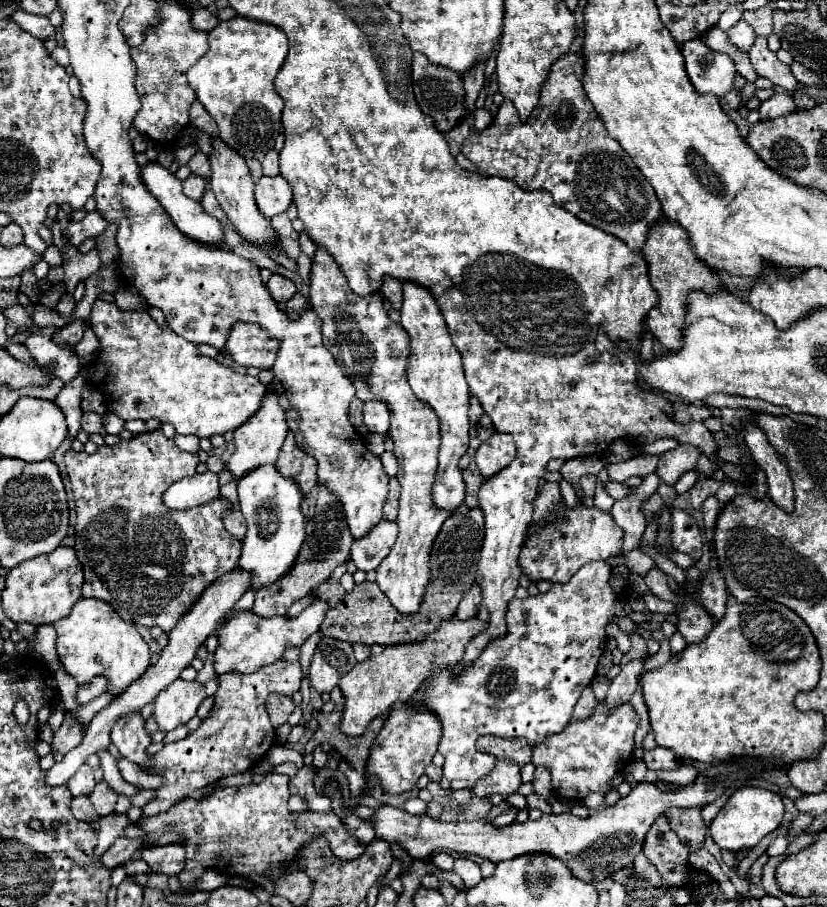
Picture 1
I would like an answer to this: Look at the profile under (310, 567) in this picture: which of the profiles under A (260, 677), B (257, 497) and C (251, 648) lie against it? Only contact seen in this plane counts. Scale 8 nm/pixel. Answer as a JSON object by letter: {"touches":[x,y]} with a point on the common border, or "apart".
{"A":"apart","B":{"touches":[284,575]},"C":{"touches":[266,617]}}

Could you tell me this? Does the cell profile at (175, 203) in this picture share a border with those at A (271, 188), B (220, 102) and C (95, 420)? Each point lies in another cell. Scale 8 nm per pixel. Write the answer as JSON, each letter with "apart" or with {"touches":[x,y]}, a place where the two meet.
{"A":"apart","B":"apart","C":"apart"}

